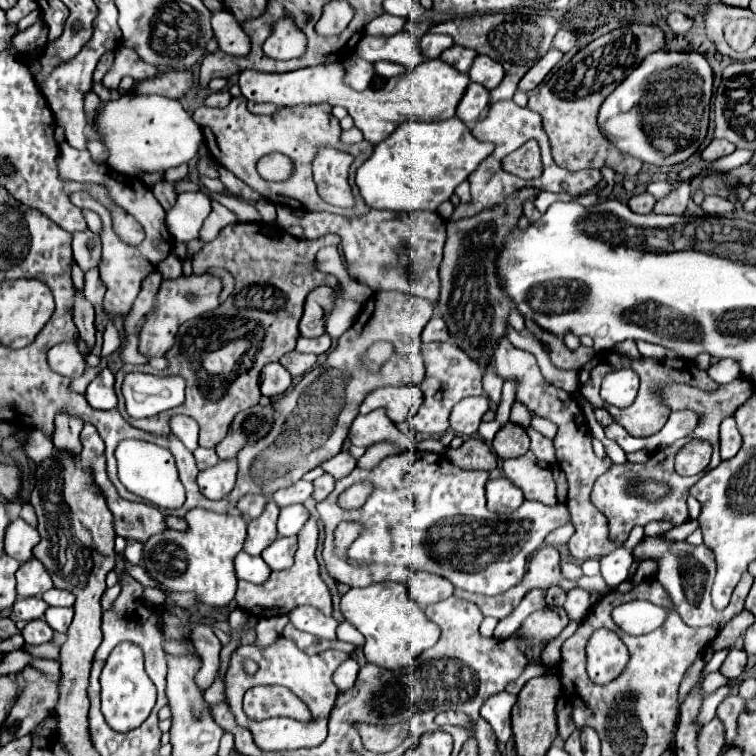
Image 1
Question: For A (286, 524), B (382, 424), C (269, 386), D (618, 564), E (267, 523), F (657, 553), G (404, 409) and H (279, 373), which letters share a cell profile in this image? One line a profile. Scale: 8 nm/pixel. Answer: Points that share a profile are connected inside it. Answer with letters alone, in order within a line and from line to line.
A
B
C H
D
E
F
G

